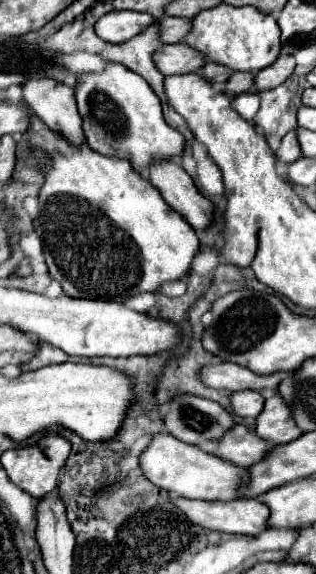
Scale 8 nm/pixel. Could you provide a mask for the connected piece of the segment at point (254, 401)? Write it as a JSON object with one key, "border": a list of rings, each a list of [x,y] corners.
{"border":[[[258,391],[232,393],[232,409],[238,417],[258,417],[264,407],[264,397]]]}

